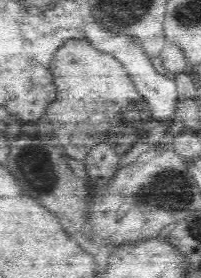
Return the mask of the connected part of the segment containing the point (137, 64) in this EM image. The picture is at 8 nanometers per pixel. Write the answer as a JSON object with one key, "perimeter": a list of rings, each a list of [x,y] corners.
{"perimeter":[[[89,20],[89,26],[87,26],[87,32],[85,36],[99,46],[99,50],[105,50],[105,52],[113,52],[117,54],[117,60],[123,62],[131,74],[131,80],[135,82],[137,86],[137,92],[143,96],[145,105],[151,116],[151,121],[155,123],[167,124],[167,126],[175,126],[176,120],[174,119],[175,113],[177,112],[177,89],[175,81],[171,80],[165,72],[159,72],[156,69],[153,70],[154,66],[152,62],[145,62],[145,56],[141,54],[141,50],[129,50],[129,46],[125,46],[125,38],[113,38],[113,34],[105,34],[105,30],[101,30],[99,26],[93,26],[93,20]]]}

